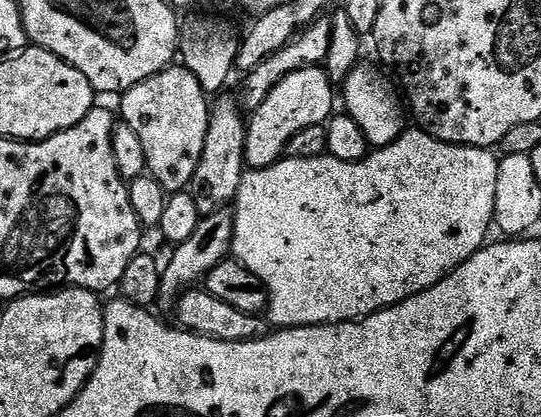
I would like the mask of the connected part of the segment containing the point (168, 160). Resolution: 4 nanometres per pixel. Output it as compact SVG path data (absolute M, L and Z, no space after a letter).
M175 63L162 69L157 75L137 83L137 87L128 89L122 94L121 101L123 101L122 124L133 127L133 132L141 138L149 176L156 180L168 195L184 192L197 171L197 163L201 163L201 151L205 151L205 135L211 118L209 97L203 92L201 83L197 83L196 77L188 69L183 68L182 64Z

